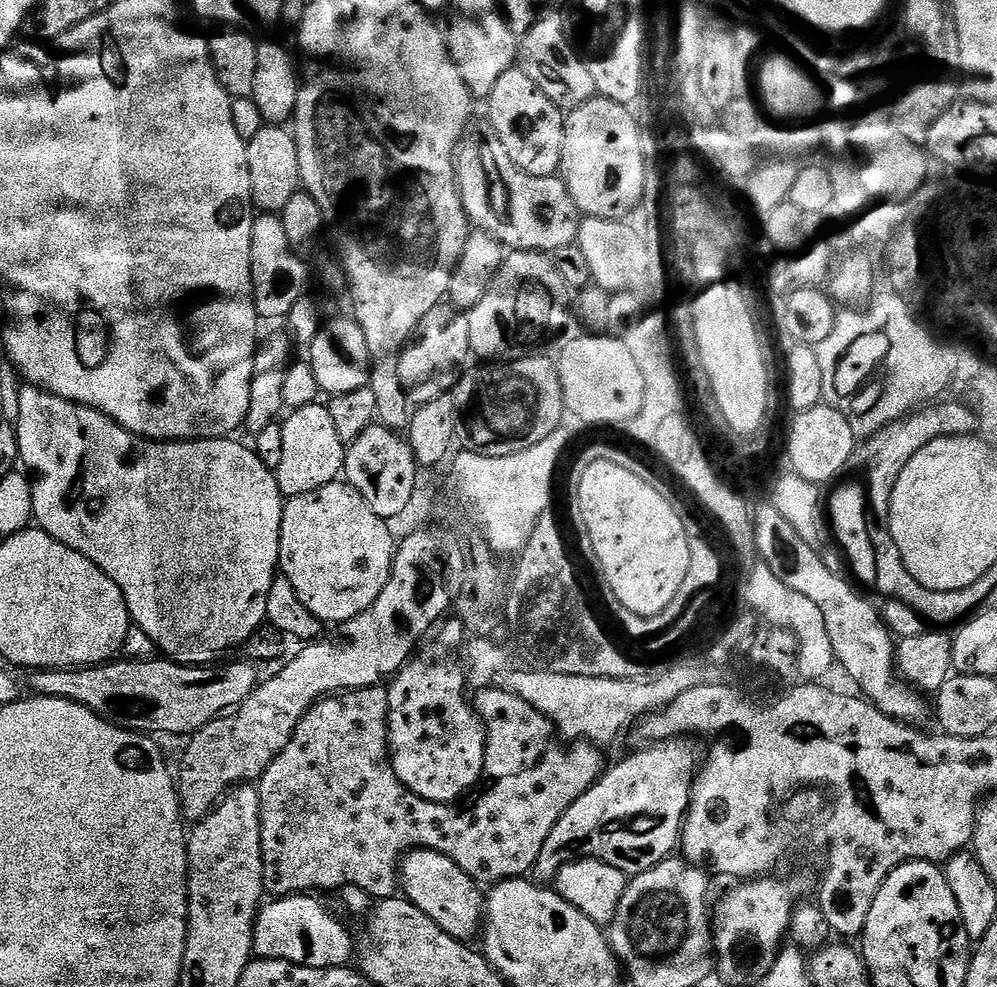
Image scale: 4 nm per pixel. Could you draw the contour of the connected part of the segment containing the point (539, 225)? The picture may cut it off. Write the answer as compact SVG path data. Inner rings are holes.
M484 126L477 132L469 131L461 140L456 153L456 185L462 198L462 206L468 212L469 221L479 231L489 232L502 241L505 249L558 254L563 248L577 243L582 213L574 198L570 198L570 190L563 179L526 174L526 170L519 168L514 158L510 158L506 146L502 146L502 138L498 138L491 126Z

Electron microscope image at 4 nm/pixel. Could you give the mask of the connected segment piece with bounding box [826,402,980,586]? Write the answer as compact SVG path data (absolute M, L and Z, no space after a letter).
M937 402L920 408L911 413L899 425L900 428L884 444L880 457L872 464L868 472L868 496L860 484L844 484L832 497L826 500L826 520L830 525L831 539L840 543L848 564L852 567L851 575L861 585L875 585L875 552L869 532L870 520L868 520L868 500L872 503L874 511L880 518L887 517L892 501L892 491L897 485L897 480L907 464L920 450L930 446L938 439L950 439L952 437L971 437L980 427L980 418L967 403L964 402Z

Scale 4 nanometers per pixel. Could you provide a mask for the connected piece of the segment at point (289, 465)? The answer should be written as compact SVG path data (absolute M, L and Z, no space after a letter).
M323 403L291 409L280 424L282 430L282 462L275 468L276 481L285 498L310 494L327 484L335 484L344 471L346 446L338 438L338 429Z

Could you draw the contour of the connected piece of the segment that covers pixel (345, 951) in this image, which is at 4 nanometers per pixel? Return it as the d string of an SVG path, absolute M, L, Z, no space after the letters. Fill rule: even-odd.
M297 894L295 896L281 896L279 898L272 898L261 907L256 914L256 925L254 926L254 942L252 943L252 951L259 959L262 960L285 960L291 964L301 964L303 968L342 968L349 963L348 959L353 959L354 948L352 952L352 936L344 929L344 924L336 916L331 916L322 905L319 904L317 897L312 894Z

